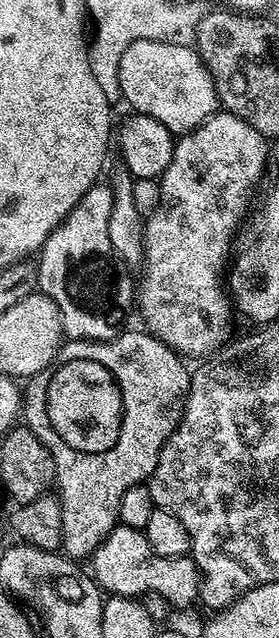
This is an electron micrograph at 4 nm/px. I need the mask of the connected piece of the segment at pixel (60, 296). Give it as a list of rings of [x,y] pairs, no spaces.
[[[107,185],[90,188],[74,205],[74,209],[50,233],[50,237],[38,252],[38,287],[54,305],[58,305],[65,336],[69,340],[90,339],[103,341],[114,339],[125,326],[124,314],[134,303],[134,283],[123,275],[121,264],[110,245],[110,213],[112,212],[112,189]]]

